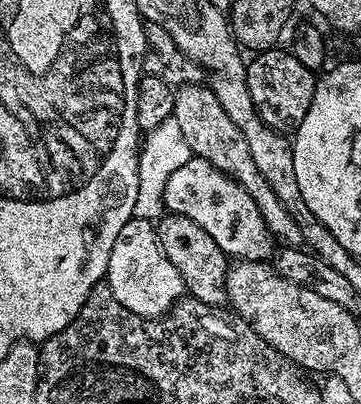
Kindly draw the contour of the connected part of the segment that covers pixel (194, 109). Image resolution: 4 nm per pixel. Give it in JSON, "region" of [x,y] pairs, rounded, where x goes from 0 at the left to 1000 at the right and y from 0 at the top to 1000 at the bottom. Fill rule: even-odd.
{"region":[[[521,210],[499,215],[485,228],[482,287],[501,329],[512,337],[512,351],[524,356],[532,386],[546,394],[579,399],[601,418],[612,418],[640,443],[654,443],[701,488],[734,557],[751,569],[765,594],[795,606],[817,606],[839,589],[839,567],[828,559],[825,542],[795,520],[767,478],[723,438],[712,408],[701,408],[701,386],[690,381],[690,356],[657,309],[645,309],[634,280],[612,270],[612,250],[584,228],[573,210]]]}

